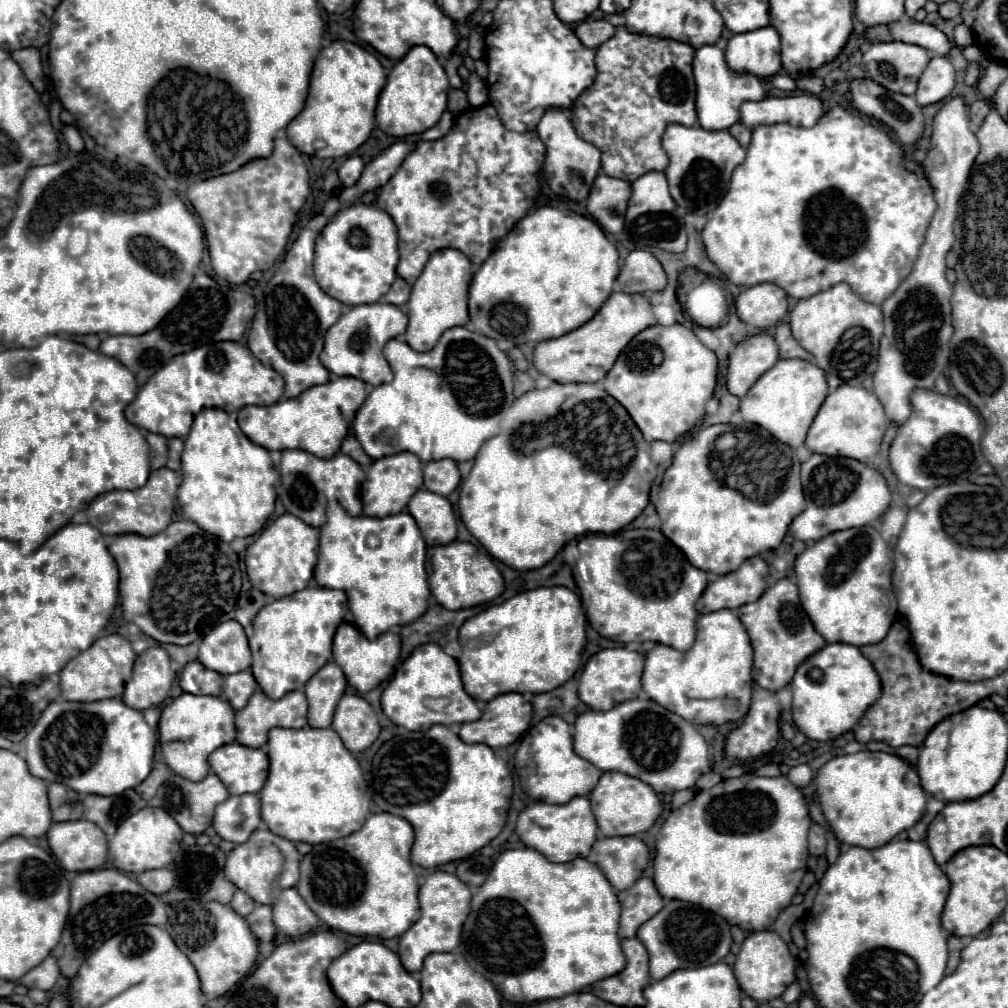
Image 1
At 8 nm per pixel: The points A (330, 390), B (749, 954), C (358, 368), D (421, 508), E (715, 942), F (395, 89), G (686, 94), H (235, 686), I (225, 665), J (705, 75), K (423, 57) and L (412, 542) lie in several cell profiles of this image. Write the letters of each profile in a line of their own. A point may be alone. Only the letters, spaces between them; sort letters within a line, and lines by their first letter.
A
B
C
D
E
F K
G
H
I
J
L

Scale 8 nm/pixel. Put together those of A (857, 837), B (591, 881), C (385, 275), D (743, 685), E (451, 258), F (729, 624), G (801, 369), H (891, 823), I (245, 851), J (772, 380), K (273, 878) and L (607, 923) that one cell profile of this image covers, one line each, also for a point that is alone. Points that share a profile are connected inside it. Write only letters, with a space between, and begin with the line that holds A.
A H
B L
C
D F
E
G J
I K

